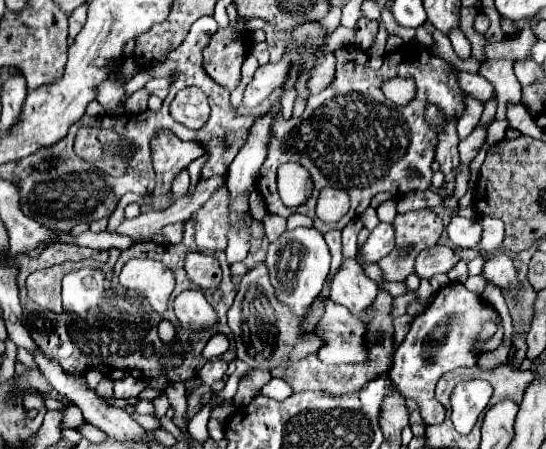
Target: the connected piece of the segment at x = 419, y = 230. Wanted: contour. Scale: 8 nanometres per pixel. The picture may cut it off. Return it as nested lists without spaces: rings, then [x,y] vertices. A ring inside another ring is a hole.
[[[423,208],[423,210],[413,210],[413,212],[405,212],[405,214],[399,214],[395,220],[393,220],[393,226],[395,226],[395,248],[391,254],[387,254],[385,258],[381,258],[377,264],[383,272],[383,282],[403,282],[409,274],[415,272],[415,258],[419,256],[421,250],[425,248],[431,248],[433,244],[437,244],[441,232],[443,232],[443,222],[441,218]]]

